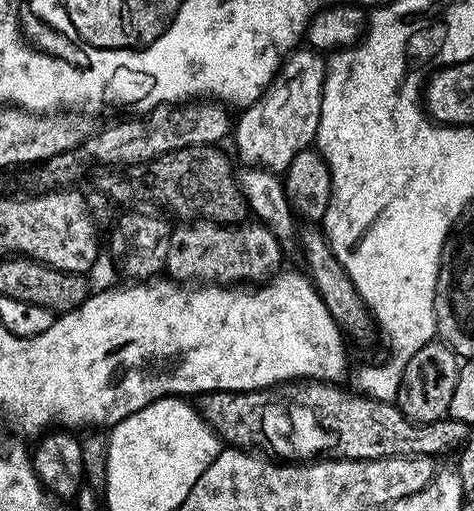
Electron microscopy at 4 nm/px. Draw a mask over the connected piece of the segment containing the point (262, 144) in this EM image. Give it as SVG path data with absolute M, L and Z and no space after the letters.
M294 49L283 62L265 92L240 112L235 123L237 151L249 165L260 165L274 173L284 172L295 153L306 150L316 140L327 59L320 50Z

